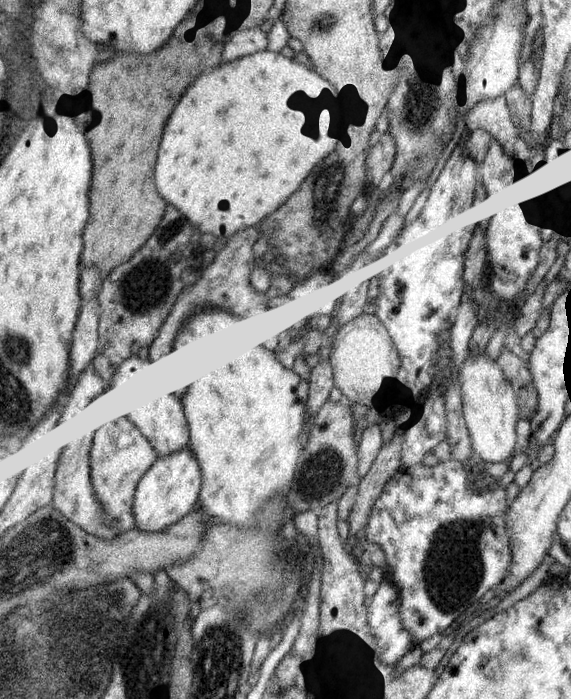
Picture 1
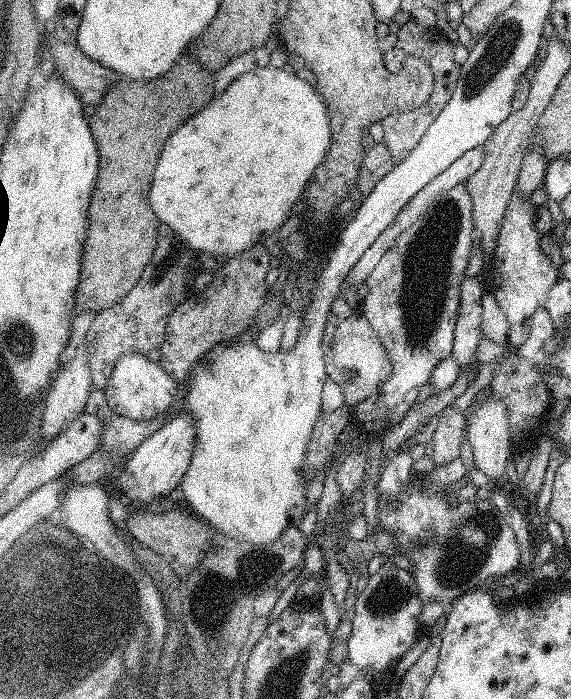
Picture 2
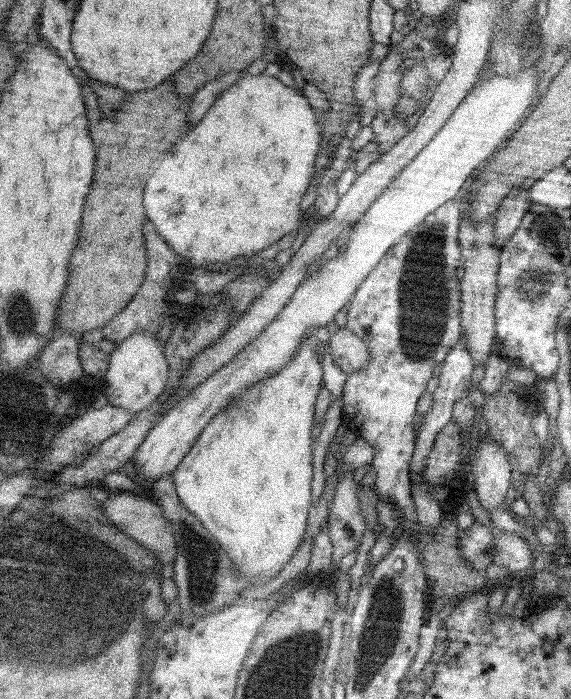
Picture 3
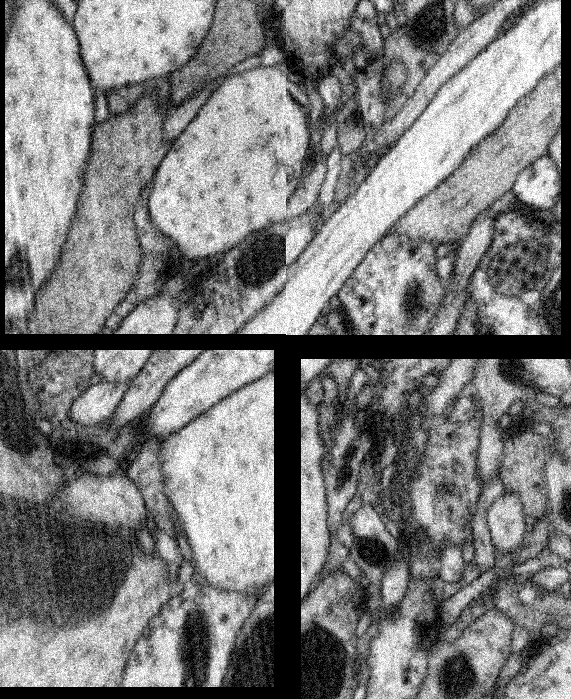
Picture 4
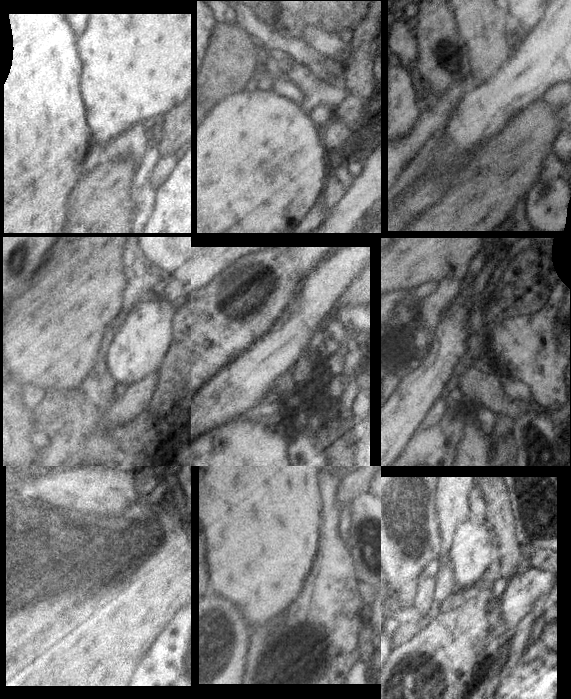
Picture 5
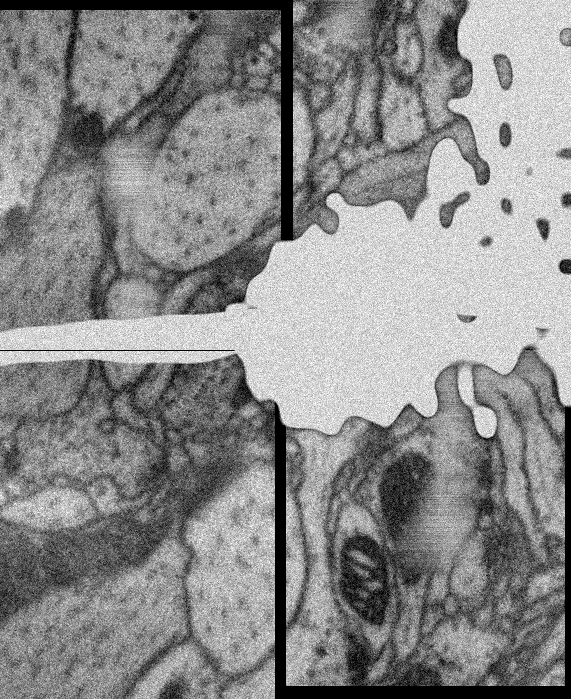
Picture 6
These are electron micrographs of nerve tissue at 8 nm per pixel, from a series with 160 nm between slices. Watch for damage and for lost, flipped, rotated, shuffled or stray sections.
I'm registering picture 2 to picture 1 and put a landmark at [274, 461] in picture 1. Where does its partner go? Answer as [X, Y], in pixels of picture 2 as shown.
[268, 451]

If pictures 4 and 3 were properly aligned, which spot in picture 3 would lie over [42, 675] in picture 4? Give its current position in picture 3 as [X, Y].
[54, 688]

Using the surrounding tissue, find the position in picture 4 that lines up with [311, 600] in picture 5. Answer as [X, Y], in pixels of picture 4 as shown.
[318, 624]

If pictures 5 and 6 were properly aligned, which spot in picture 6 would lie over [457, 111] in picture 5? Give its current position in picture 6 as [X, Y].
[456, 76]

